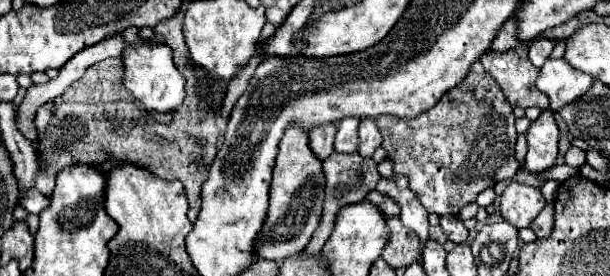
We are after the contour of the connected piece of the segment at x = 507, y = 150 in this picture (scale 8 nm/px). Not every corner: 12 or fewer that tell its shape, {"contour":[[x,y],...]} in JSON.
{"contour":[[475,61],[435,107],[375,119],[429,213],[513,179],[515,115]]}

